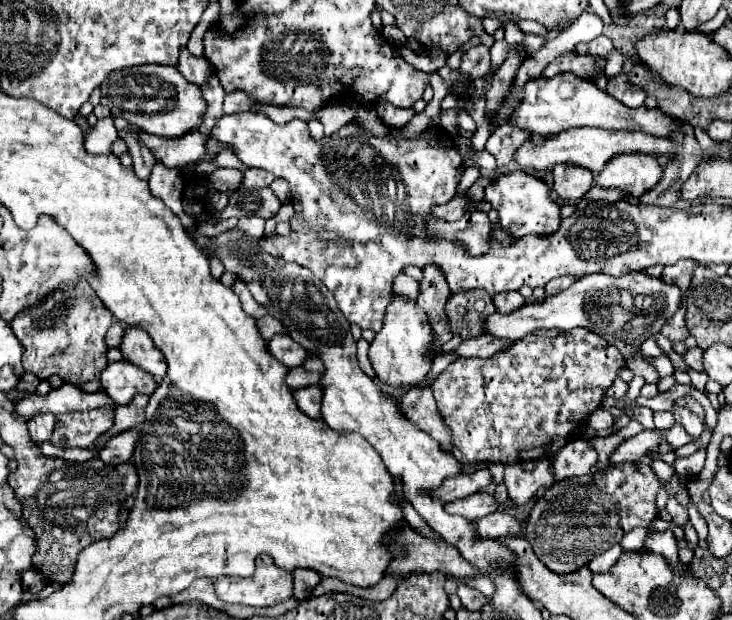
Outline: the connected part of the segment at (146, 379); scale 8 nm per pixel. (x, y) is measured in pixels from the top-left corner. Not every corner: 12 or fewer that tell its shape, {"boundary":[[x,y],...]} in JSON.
{"boundary":[[127,360],[109,362],[101,384],[115,404],[157,388],[151,374]]}

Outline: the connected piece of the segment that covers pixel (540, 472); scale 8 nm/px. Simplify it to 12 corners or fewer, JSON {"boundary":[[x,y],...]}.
{"boundary":[[547,460],[535,469],[505,465],[503,483],[517,506],[529,502],[542,484],[555,482]]}

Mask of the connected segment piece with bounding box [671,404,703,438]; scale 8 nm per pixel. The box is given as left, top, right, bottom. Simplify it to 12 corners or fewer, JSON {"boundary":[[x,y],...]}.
{"boundary":[[671,408],[675,420],[699,438],[703,422],[689,408]]}

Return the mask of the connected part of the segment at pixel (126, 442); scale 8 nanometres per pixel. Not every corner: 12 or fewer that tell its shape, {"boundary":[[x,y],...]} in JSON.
{"boundary":[[137,428],[113,436],[99,458],[123,464],[137,444]]}

